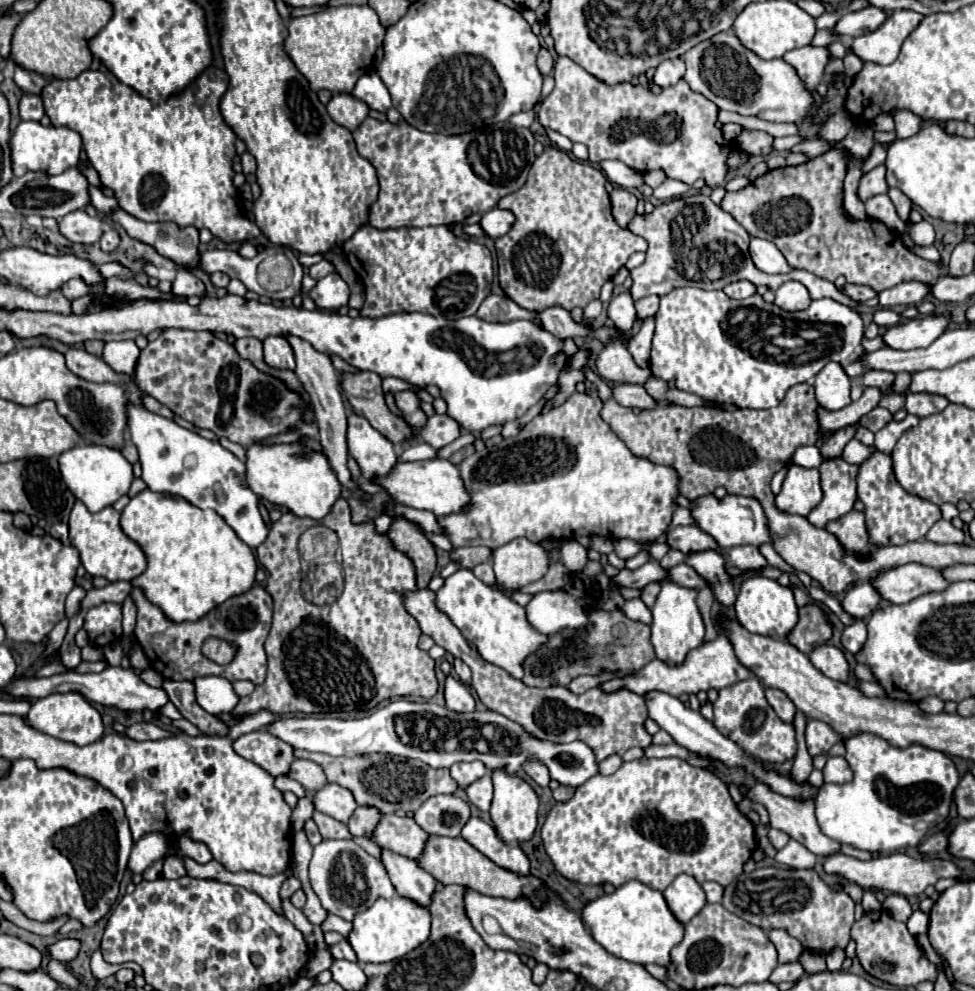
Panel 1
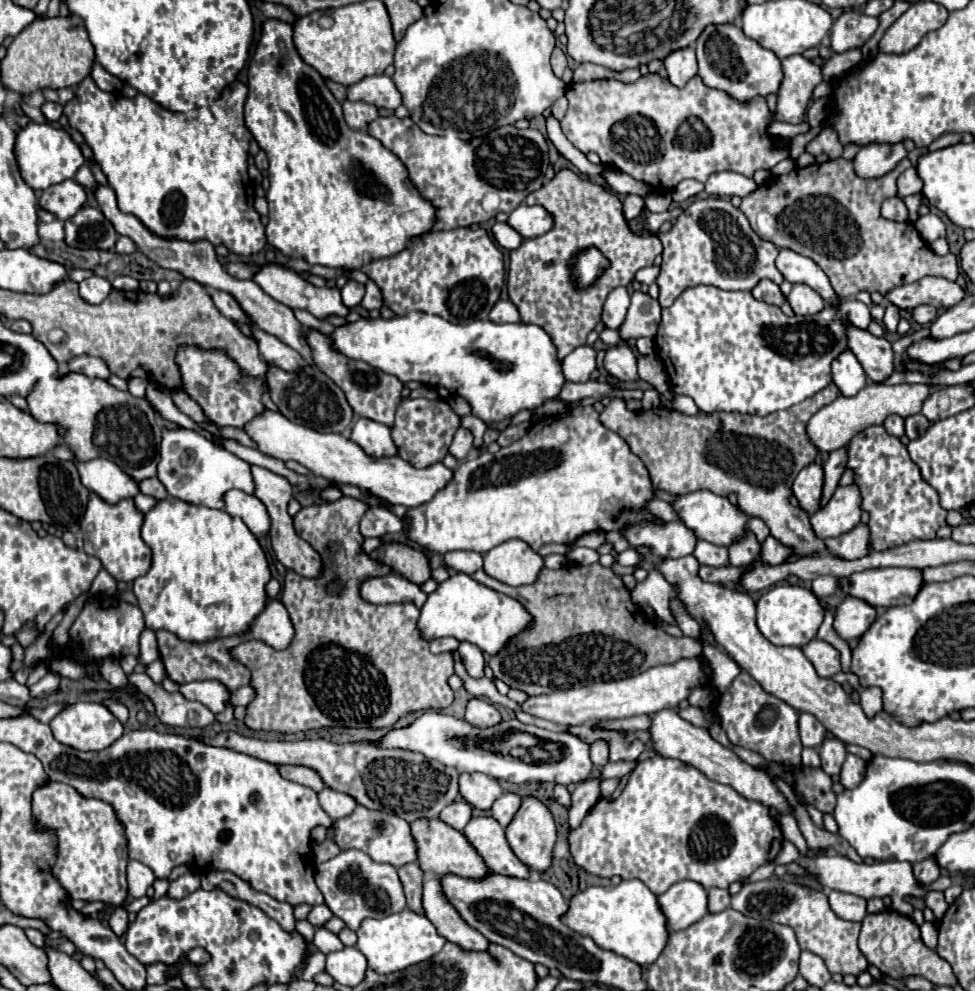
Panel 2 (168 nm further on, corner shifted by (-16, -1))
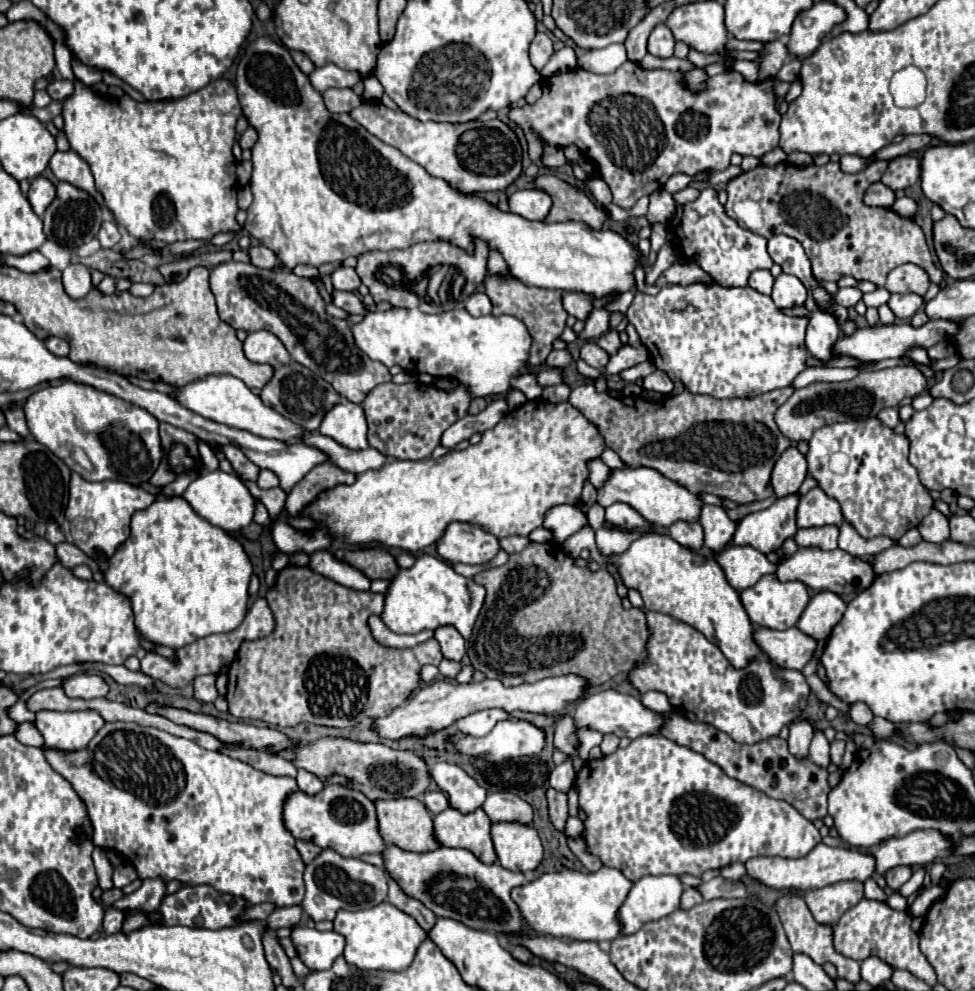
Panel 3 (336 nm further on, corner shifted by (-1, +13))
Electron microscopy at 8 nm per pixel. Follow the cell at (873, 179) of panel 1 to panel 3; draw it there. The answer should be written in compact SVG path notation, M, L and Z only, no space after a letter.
M899 156L889 162L881 182L891 190L909 188L919 180L919 160L915 156Z

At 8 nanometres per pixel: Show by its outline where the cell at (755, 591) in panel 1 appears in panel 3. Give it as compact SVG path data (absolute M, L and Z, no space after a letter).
M777 574L763 576L755 586L741 590L739 596L741 596L741 602L753 624L765 626L765 628L775 628L775 630L787 630L787 628L795 626L797 620L801 618L803 610L809 604L807 586L803 582L781 582L777 578Z

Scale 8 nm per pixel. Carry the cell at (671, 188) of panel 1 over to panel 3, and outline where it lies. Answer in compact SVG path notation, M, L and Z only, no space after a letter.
M677 172L677 174L673 174L667 182L665 182L665 190L669 192L669 194L673 194L673 192L677 192L677 190L681 190L681 188L685 188L687 184L691 182L691 178L687 176L687 174L681 174L681 172Z

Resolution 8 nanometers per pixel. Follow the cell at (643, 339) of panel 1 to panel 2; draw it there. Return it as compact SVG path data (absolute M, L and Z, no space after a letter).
M647 389L646 391L644 391L641 403L644 410L656 408L661 403L661 396L655 389Z

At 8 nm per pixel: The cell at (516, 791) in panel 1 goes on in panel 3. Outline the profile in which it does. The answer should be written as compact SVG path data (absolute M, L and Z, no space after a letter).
M495 822L491 838L499 856L497 862L513 872L533 872L543 858L543 846L533 824Z

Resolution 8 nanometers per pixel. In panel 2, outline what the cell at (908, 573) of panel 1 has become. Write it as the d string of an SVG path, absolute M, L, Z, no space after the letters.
M876 568L838 578L846 596L860 598L874 608L910 604L922 586L922 572L916 568Z

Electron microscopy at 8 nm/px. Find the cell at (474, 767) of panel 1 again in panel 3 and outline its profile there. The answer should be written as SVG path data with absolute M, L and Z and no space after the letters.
M437 762L433 766L433 780L447 792L449 804L461 812L473 812L485 802L485 788L457 764Z

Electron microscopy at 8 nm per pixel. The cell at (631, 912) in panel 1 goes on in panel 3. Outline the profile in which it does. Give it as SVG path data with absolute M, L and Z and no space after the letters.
M603 866L597 872L577 872L577 870L563 870L563 872L555 872L555 874L543 874L537 880L531 880L529 884L521 886L521 888L513 888L513 900L519 904L527 924L539 932L539 934L547 934L547 936L567 936L573 940L593 940L593 942L601 942L601 940L615 940L621 934L621 920L617 916L617 910L621 908L621 904L625 902L627 894L631 890L631 882L615 868L607 868Z

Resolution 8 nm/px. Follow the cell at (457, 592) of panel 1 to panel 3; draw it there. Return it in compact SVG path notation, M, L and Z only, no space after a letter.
M423 554L413 568L399 570L389 590L385 592L383 622L395 634L417 634L421 630L437 630L441 626L455 626L467 640L473 632L479 610L485 602L485 588L473 578L457 574L449 562Z

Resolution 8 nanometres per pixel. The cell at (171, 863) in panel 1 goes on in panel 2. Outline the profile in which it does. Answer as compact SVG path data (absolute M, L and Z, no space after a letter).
M188 872L188 874L180 876L178 880L170 882L170 888L168 888L166 896L180 900L180 898L192 894L192 892L198 890L198 888L200 888L200 876L198 876L196 872Z

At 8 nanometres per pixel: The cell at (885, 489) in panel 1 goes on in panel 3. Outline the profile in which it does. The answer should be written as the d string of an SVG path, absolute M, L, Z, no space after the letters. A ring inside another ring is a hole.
M877 418L851 420L829 424L809 440L809 474L819 480L819 486L833 496L843 510L845 520L863 536L887 536L899 540L909 528L917 526L933 508L933 498L919 482L917 470L907 460L909 442L903 434L895 434ZM833 452L849 456L845 474L835 474L829 468Z

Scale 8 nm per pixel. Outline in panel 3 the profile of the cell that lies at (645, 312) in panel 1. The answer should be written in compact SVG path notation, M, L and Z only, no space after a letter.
M595 308L585 322L585 330L579 336L583 340L595 340L595 338L603 336L611 328L609 320L611 320L611 312L607 308Z

